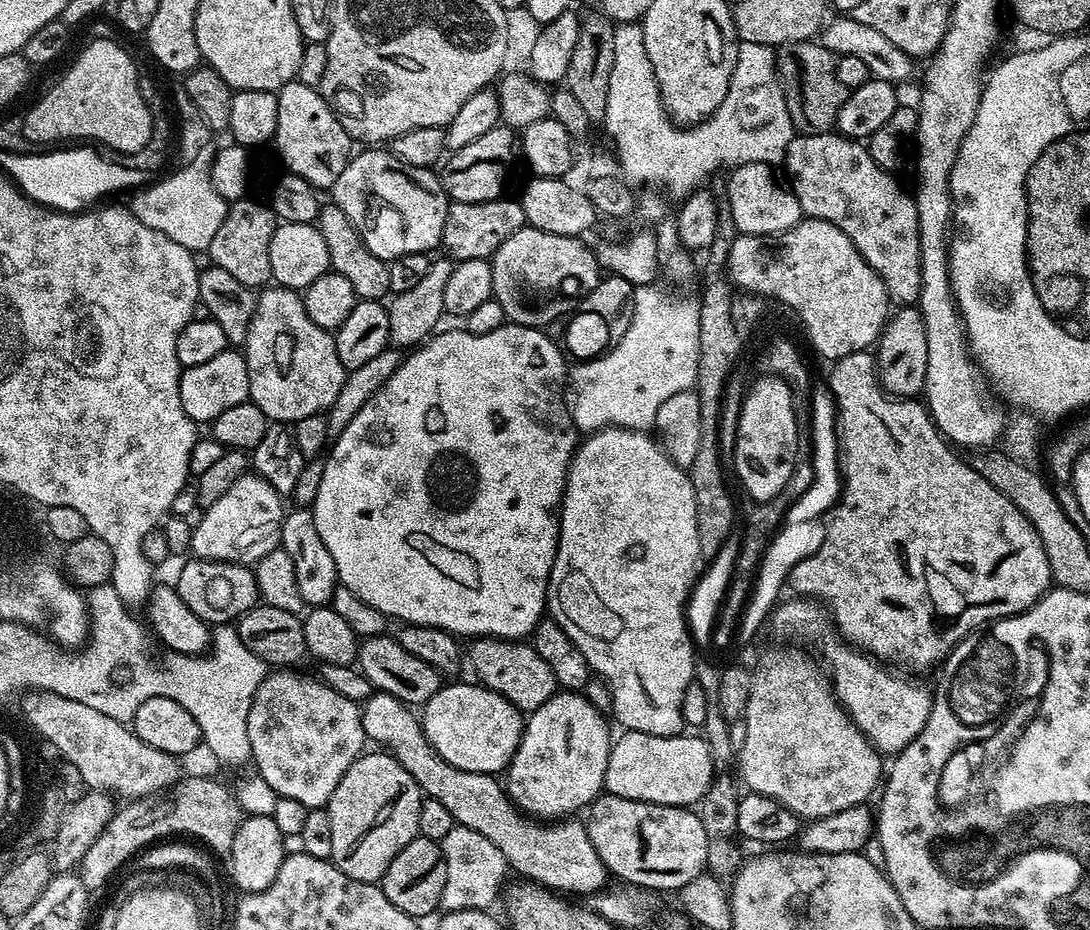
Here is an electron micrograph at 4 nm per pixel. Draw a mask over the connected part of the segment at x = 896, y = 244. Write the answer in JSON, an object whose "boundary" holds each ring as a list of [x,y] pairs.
{"boundary":[[[839,131],[809,132],[792,137],[790,146],[784,151],[783,167],[788,167],[792,175],[790,187],[796,193],[802,206],[804,216],[817,220],[826,220],[838,226],[854,242],[858,254],[882,278],[889,297],[897,300],[897,305],[912,306],[920,299],[922,286],[922,254],[918,238],[918,210],[912,200],[911,191],[900,189],[889,169],[878,166],[868,153],[867,147],[861,141],[853,140],[851,136],[842,136]]]}

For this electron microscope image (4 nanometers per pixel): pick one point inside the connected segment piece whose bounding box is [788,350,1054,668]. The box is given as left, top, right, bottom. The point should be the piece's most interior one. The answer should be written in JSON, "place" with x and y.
{"place":[917,537]}

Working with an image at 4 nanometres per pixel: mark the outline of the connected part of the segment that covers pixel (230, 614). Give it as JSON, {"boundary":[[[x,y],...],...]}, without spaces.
{"boundary":[[[188,558],[183,563],[180,573],[174,579],[176,593],[182,598],[182,602],[186,602],[186,606],[190,606],[190,610],[194,610],[194,614],[198,614],[198,618],[207,620],[209,625],[227,625],[258,604],[258,582],[255,571],[249,565],[199,558]]]}

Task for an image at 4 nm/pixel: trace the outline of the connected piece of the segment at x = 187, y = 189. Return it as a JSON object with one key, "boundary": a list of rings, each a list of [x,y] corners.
{"boundary":[[[197,158],[185,163],[180,166],[184,168],[170,173],[165,180],[141,187],[130,203],[130,211],[136,215],[138,222],[160,229],[166,238],[178,238],[183,248],[193,254],[207,250],[214,234],[218,234],[218,226],[222,226],[222,218],[226,218],[228,213],[228,204],[212,185],[212,169],[202,161]]]}

